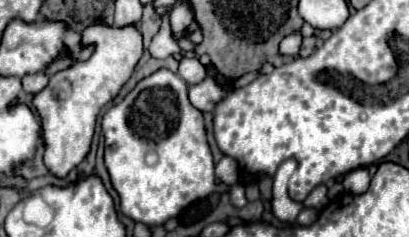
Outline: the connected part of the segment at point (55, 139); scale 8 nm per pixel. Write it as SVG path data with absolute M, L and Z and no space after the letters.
M91 24L83 30L81 40L83 44L95 44L93 56L87 62L73 62L71 68L51 76L49 84L33 98L43 122L45 166L61 178L87 156L101 108L119 94L121 86L131 78L133 68L143 56L143 34L137 24Z

